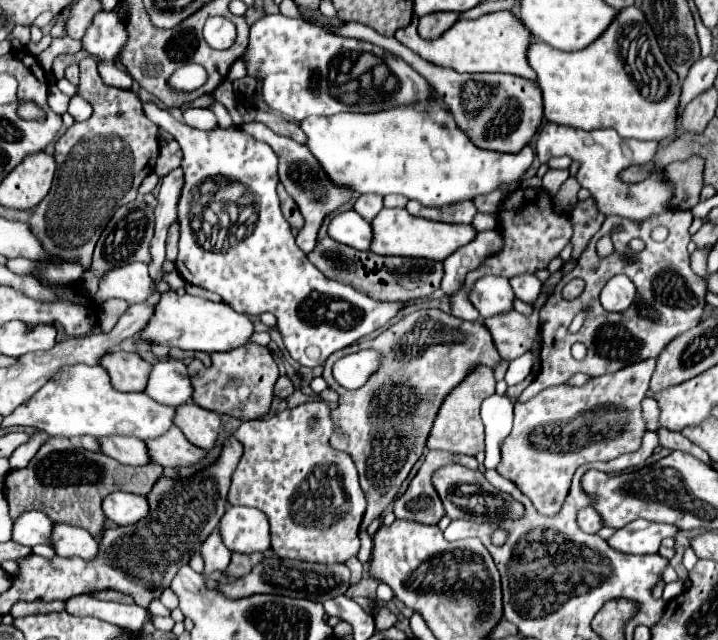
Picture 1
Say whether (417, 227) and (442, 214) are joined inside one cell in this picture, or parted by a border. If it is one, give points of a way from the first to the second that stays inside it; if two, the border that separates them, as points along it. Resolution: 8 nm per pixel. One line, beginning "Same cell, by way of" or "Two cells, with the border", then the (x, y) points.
Two cells, with the border (406, 208), (409, 211), (409, 214), (412, 214), (416, 217), (428, 218), (429, 220), (439, 222), (471, 225)

